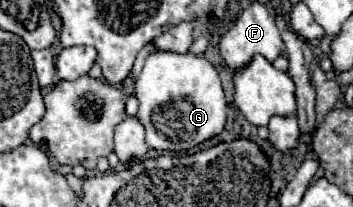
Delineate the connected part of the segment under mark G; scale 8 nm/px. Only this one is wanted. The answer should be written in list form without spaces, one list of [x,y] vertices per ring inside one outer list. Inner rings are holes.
[[[153,52],[135,82],[135,96],[139,100],[137,120],[145,128],[145,140],[153,150],[169,150],[183,154],[201,142],[217,136],[225,128],[227,102],[221,80],[213,64],[191,52]]]

